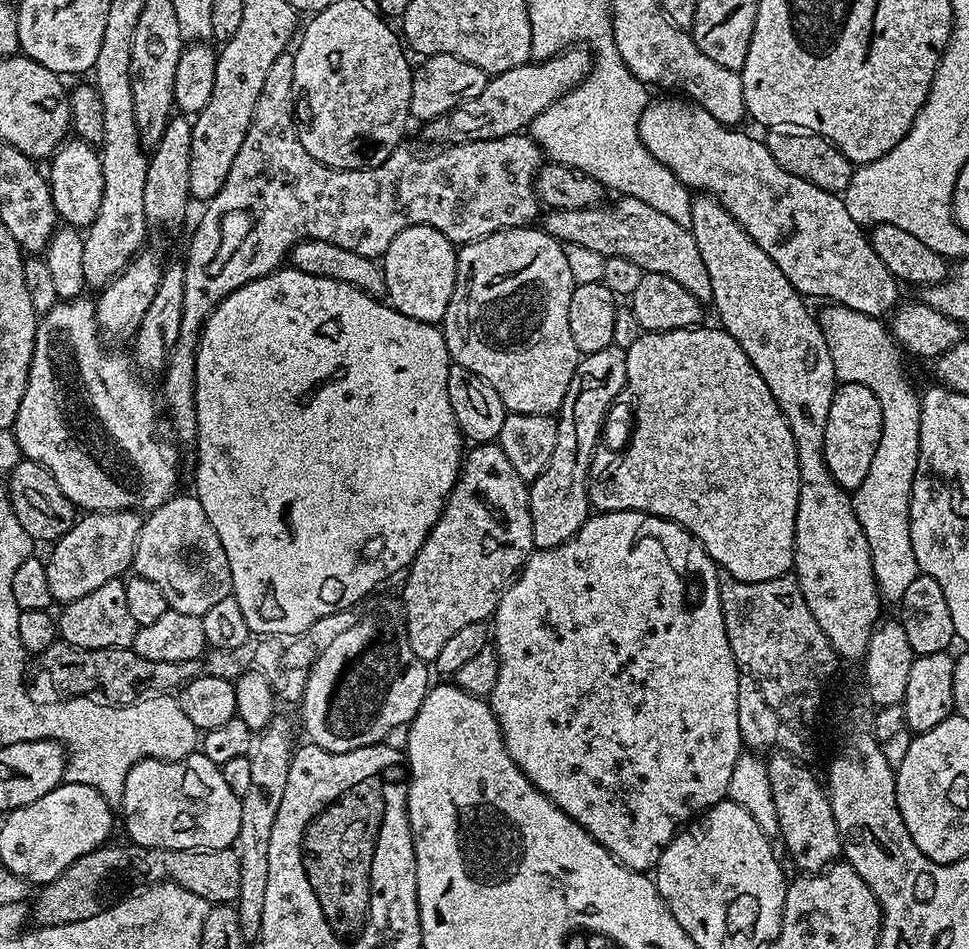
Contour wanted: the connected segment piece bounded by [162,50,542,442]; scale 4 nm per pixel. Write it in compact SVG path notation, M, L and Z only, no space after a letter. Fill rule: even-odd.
M285 50L278 54L278 59L270 65L270 70L266 74L266 82L262 82L262 91L258 94L258 102L254 102L254 114L250 118L250 130L246 130L246 138L242 138L242 147L238 149L238 155L230 165L230 174L226 174L226 182L222 190L214 199L207 201L204 213L200 216L200 221L196 224L196 229L192 232L192 241L188 244L188 257L182 260L184 266L184 289L182 290L182 324L178 334L170 344L168 362L164 365L162 379L164 379L164 400L168 403L168 416L172 419L172 428L188 442L195 441L196 438L196 346L200 342L200 331L208 320L213 310L222 303L224 299L234 290L246 286L263 276L269 276L277 268L281 267L289 259L294 245L300 240L321 240L322 242L334 242L342 246L342 250L354 250L354 254L371 256L373 258L383 257L384 251L394 242L397 234L402 234L406 226L434 226L453 244L469 244L475 240L486 238L495 232L501 232L507 228L523 228L531 225L532 220L541 211L542 205L536 198L536 175L540 173L542 167L542 153L539 144L528 134L517 134L515 136L503 136L493 140L479 140L478 142L466 142L465 144L449 144L441 147L433 156L419 156L416 152L411 152L407 146L395 148L386 158L384 164L379 164L373 168L331 168L322 162L318 162L302 146L302 142L296 133L296 118L294 115L294 55L291 51Z

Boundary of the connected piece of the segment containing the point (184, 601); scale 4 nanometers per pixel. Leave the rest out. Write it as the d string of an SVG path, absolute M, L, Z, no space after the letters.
M173 494L166 503L143 517L132 568L135 575L158 585L158 590L166 594L166 602L171 611L202 617L206 614L206 610L210 610L210 606L215 606L218 602L222 602L222 598L232 595L230 562L226 562L226 550L222 550L222 542L218 542L218 534L214 526L210 526L210 518L206 518L202 502L195 494L180 495Z

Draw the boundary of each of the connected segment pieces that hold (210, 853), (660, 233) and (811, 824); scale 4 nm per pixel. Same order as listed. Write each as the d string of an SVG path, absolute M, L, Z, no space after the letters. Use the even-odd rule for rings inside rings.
M115 842L109 843L102 848L95 848L90 854L82 854L71 866L64 871L54 882L43 885L36 896L36 901L31 902L30 908L34 916L38 918L38 924L42 927L60 928L70 922L78 922L90 918L94 914L103 912L106 907L104 901L104 887L111 880L120 880L129 872L136 886L151 886L154 884L177 884L182 886L182 890L190 890L190 894L198 894L211 906L213 904L232 904L238 898L238 881L242 870L240 869L240 859L235 847L223 848L222 850L174 850L173 848L143 848L137 844L129 843L128 848L119 848Z
M621 195L613 204L608 203L578 210L553 208L543 213L542 227L563 245L586 246L586 250L594 250L605 257L630 258L630 262L636 263L645 273L666 274L666 278L674 278L674 282L690 290L694 298L711 301L710 273L689 229L678 226L678 222L662 214L654 204L642 202L636 196Z
M773 751L766 760L774 806L778 809L779 839L784 840L788 856L804 874L822 872L841 859L842 849L838 826L830 810L825 785L795 756Z

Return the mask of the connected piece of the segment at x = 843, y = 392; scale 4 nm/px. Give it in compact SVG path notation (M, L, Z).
M840 384L830 402L830 418L826 418L824 439L824 461L838 486L845 490L862 486L862 478L866 478L870 462L874 462L881 438L882 406L878 406L878 398L874 398L874 393L861 384Z

